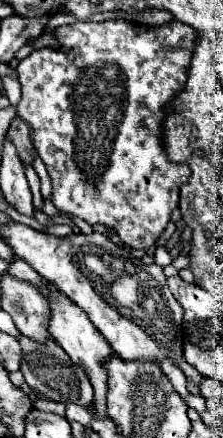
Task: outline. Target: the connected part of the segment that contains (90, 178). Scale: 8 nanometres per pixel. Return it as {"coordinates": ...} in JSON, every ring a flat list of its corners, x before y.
{"coordinates":[[119,18,119,20,105,20,105,22,75,22,69,26,59,26,55,30,55,36,59,42,57,48,45,46,45,48,33,50,17,66,19,82,21,82,21,90,23,90,21,102,17,104,17,116,21,116,25,122,29,122,33,126,33,144,37,146,37,154,45,162,47,172,53,180,53,198,51,200,61,214,77,216,89,224,105,224,119,234,123,244,127,244,131,248,147,250,149,246,155,244,155,240,165,230,171,212,179,204,179,188,189,180,187,166,171,164,167,160,167,154,161,146,161,118,163,118,163,108,169,106,169,98,173,98,173,94,177,94,177,90,181,90,181,86,185,84,185,74,187,74,187,66,191,60,195,34,193,34,193,30,189,30,189,26,181,26,179,22,169,22,165,26,147,28,147,26,133,24,133,22]]}

